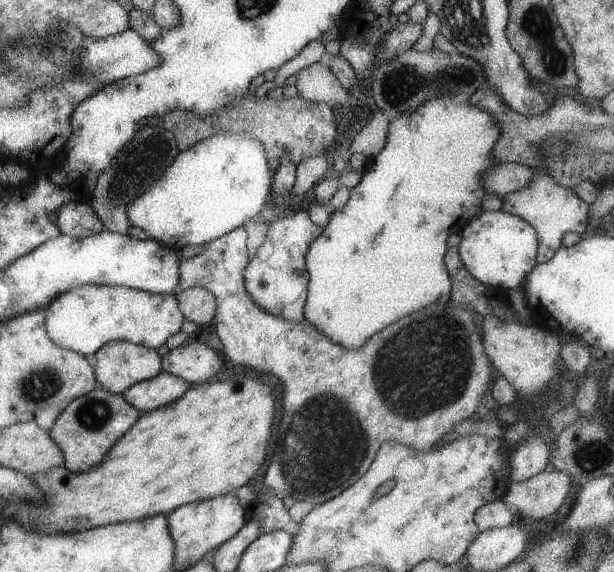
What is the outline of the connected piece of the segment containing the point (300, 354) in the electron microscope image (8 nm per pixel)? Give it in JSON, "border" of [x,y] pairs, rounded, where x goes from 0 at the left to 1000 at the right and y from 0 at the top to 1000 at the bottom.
{"border":[[[388,395],[386,399],[381,399],[378,404],[373,404],[371,407],[366,407],[365,411],[360,411],[358,414],[353,414],[352,418],[342,420],[339,425],[331,427],[336,435],[329,439],[326,444],[309,451],[309,453],[296,453],[292,455],[292,493],[288,495],[287,505],[283,505],[280,516],[287,512],[287,509],[293,509],[303,503],[311,502],[331,502],[336,503],[336,509],[340,509],[350,523],[350,547],[347,551],[349,556],[349,572],[352,577],[352,586],[358,593],[358,600],[362,600],[363,615],[381,638],[396,638],[397,642],[404,642],[407,645],[417,645],[417,649],[425,649],[427,652],[438,652],[440,656],[445,656],[450,659],[458,673],[459,680],[459,729],[456,729],[456,736],[453,736],[453,747],[459,747],[459,778],[446,778],[446,785],[443,785],[443,795],[440,795],[440,809],[436,809],[436,815],[433,816],[433,822],[428,827],[427,841],[428,846],[433,848],[433,851],[440,851],[440,858],[445,864],[451,864],[456,867],[456,858],[459,862],[466,862],[466,865],[472,865],[472,869],[479,869],[479,872],[492,872],[492,876],[505,876],[505,879],[511,879],[511,883],[518,883],[518,879],[524,879],[524,876],[531,876],[531,872],[537,872],[537,869],[544,869],[544,865],[550,865],[554,858],[560,858],[567,848],[573,848],[596,820],[599,820],[599,813],[606,809],[606,802],[609,802],[609,792],[614,790],[614,785],[622,778],[622,774],[630,773],[632,769],[642,769],[645,774],[655,776],[656,780],[666,781],[668,785],[678,787],[679,790],[704,790],[705,785],[710,785],[710,774],[720,767],[720,762],[725,757],[730,757],[730,753],[736,753],[739,743],[746,740],[746,736],[752,736],[752,733],[769,733],[769,729],[774,726],[775,710],[779,708],[779,701],[782,701],[782,694],[785,694],[785,687],[792,684],[792,671],[800,670],[803,661],[808,659],[808,650],[803,645],[803,640],[796,633],[796,628],[793,626],[792,615],[787,608],[787,580],[769,565],[769,551],[765,551],[765,544],[756,540],[746,540],[746,537],[739,537],[739,531],[730,528],[726,531],[700,531],[694,537],[689,537],[684,544],[664,549],[663,552],[655,552],[651,558],[647,558],[638,565],[638,568],[630,568],[629,572],[624,572],[619,579],[614,579],[609,582],[609,586],[604,586],[581,612],[565,612],[559,607],[554,607],[550,601],[541,600],[523,579],[518,579],[511,570],[507,570],[498,559],[492,558],[487,563],[474,563],[469,559],[461,559],[451,554],[446,554],[445,551],[440,551],[438,547],[433,547],[422,533],[417,533],[407,523],[407,517],[401,512],[401,507],[397,505],[397,493],[396,493],[396,474],[401,467],[401,462],[404,460],[404,435],[401,435],[401,407],[397,406],[397,400],[394,395]]]}

